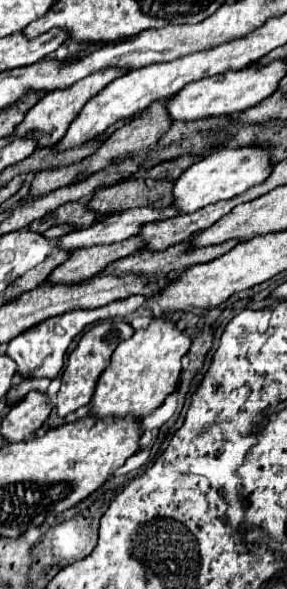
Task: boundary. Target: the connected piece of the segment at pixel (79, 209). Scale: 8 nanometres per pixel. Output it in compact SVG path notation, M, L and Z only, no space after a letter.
M68 202L68 204L60 206L58 210L50 212L48 216L34 220L28 228L42 234L48 228L58 226L58 224L72 224L76 228L86 228L86 226L92 226L94 220L96 220L96 214L94 214L94 210L88 208L86 202Z

